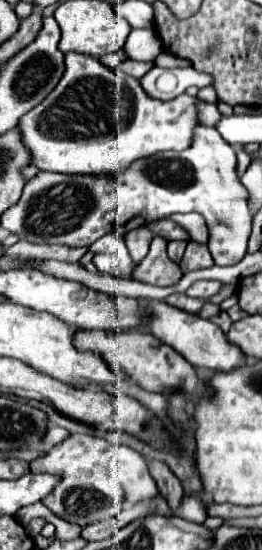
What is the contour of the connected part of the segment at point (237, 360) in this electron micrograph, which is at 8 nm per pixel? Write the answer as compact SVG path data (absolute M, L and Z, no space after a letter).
M145 301L153 311L153 321L149 323L151 335L171 345L177 353L181 353L193 367L205 367L211 371L233 371L245 363L243 351L225 339L225 333L211 323L209 319L201 319L199 315L181 311L163 301Z

